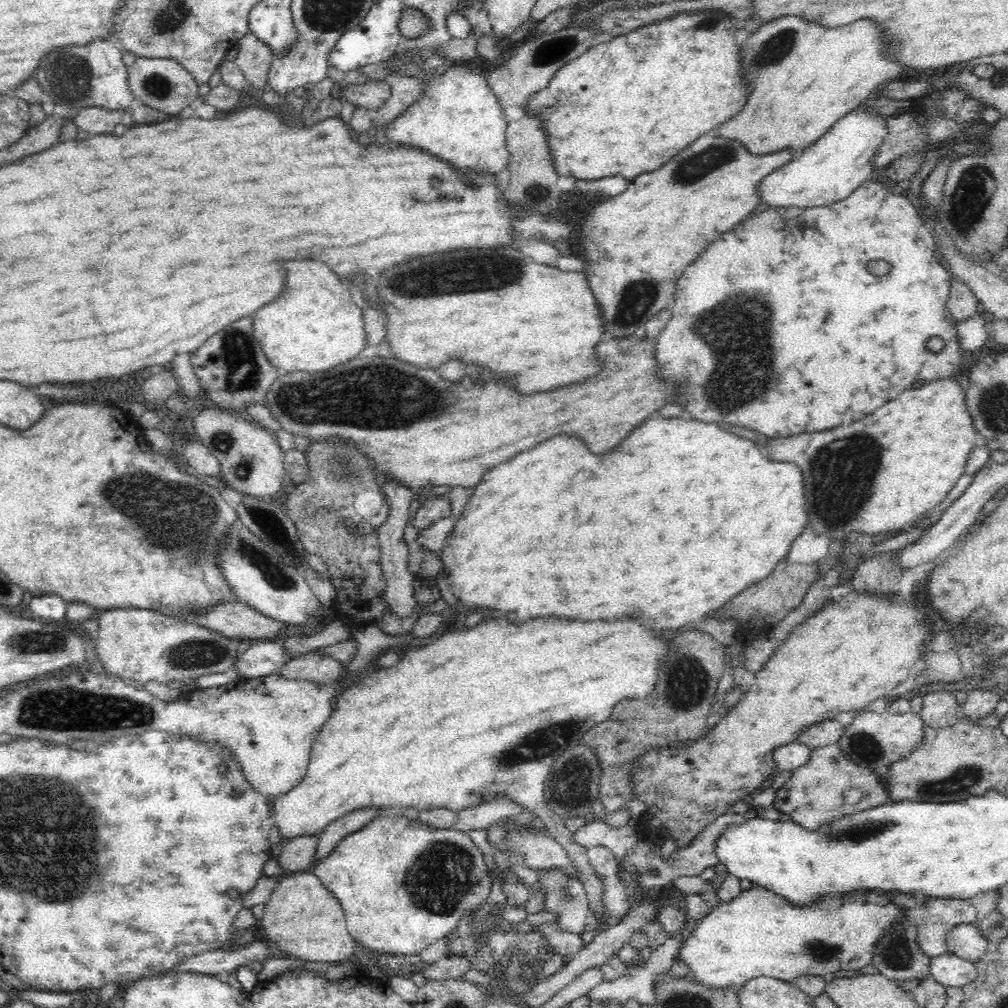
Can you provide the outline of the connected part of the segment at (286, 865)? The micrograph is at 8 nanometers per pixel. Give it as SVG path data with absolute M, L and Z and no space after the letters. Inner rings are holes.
M298 835L284 841L277 858L283 874L303 871L316 859L317 835Z

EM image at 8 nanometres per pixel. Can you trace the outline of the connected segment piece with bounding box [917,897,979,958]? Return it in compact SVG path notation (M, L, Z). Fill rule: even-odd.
M930 897L923 903L922 908L926 912L926 917L923 918L922 924L917 925L917 942L920 949L930 958L947 952L946 936L949 930L952 930L957 924L973 923L979 920L976 917L978 914L976 908L968 902L968 899Z

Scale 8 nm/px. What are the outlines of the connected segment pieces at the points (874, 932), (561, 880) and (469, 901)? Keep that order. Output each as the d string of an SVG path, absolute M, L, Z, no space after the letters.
M753 883L752 886L745 891L742 891L736 898L730 900L730 902L720 902L717 908L712 908L712 911L705 917L699 920L696 924L696 928L692 930L690 936L682 946L677 950L675 960L681 960L688 966L688 977L692 978L695 982L703 984L708 988L728 988L728 986L744 986L748 980L756 977L772 977L778 978L778 980L793 982L800 976L820 975L823 976L829 972L838 972L838 970L858 970L863 966L871 964L871 958L873 955L873 946L876 942L890 930L896 923L901 921L901 918L906 915L904 906L898 906L891 902L887 892L879 893L876 890L870 892L862 892L862 890L854 890L850 894L835 894L824 893L821 897L818 897L815 901L812 901L809 905L804 903L803 905L794 905L792 901Z
M541 869L539 879L535 882L534 890L544 892L544 909L546 912L556 914L555 922L562 931L581 935L586 928L588 912L590 912L587 892L582 881L576 877L570 877L562 869Z
M401 813L397 814L379 814L372 818L366 826L360 830L354 831L352 834L343 838L338 846L326 857L320 859L316 864L313 873L322 881L322 884L334 892L334 896L340 900L344 912L346 912L348 930L354 936L356 942L360 942L364 948L372 949L372 951L380 951L382 953L390 953L390 955L409 955L419 954L422 948L426 948L437 941L439 938L448 937L457 930L458 924L462 918L466 918L468 914L474 914L478 910L478 906L482 906L490 896L490 888L492 888L492 879L490 879L490 860L482 853L480 848L470 839L468 833L454 829L437 829L421 823L418 819L410 820Z

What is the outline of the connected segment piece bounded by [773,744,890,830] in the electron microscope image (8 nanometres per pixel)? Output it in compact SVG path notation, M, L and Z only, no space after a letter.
M836 744L811 750L808 762L792 771L790 779L776 792L776 812L798 822L808 830L816 830L824 822L834 822L854 812L883 806L890 802L884 780L871 768L862 768L848 758Z

